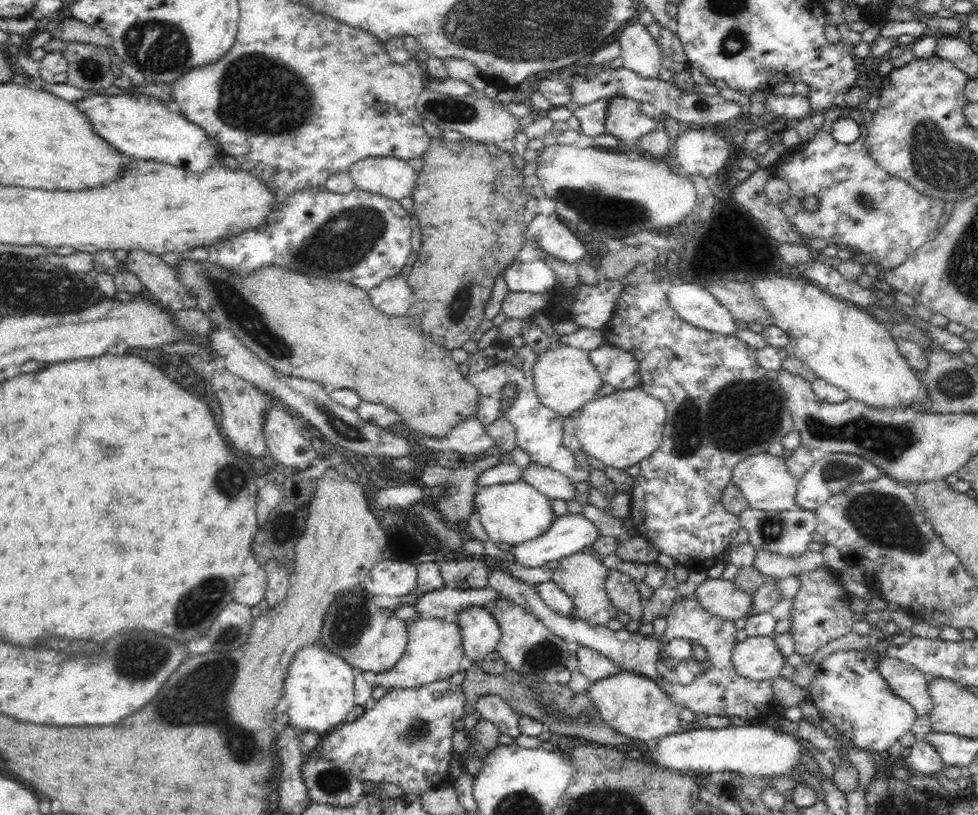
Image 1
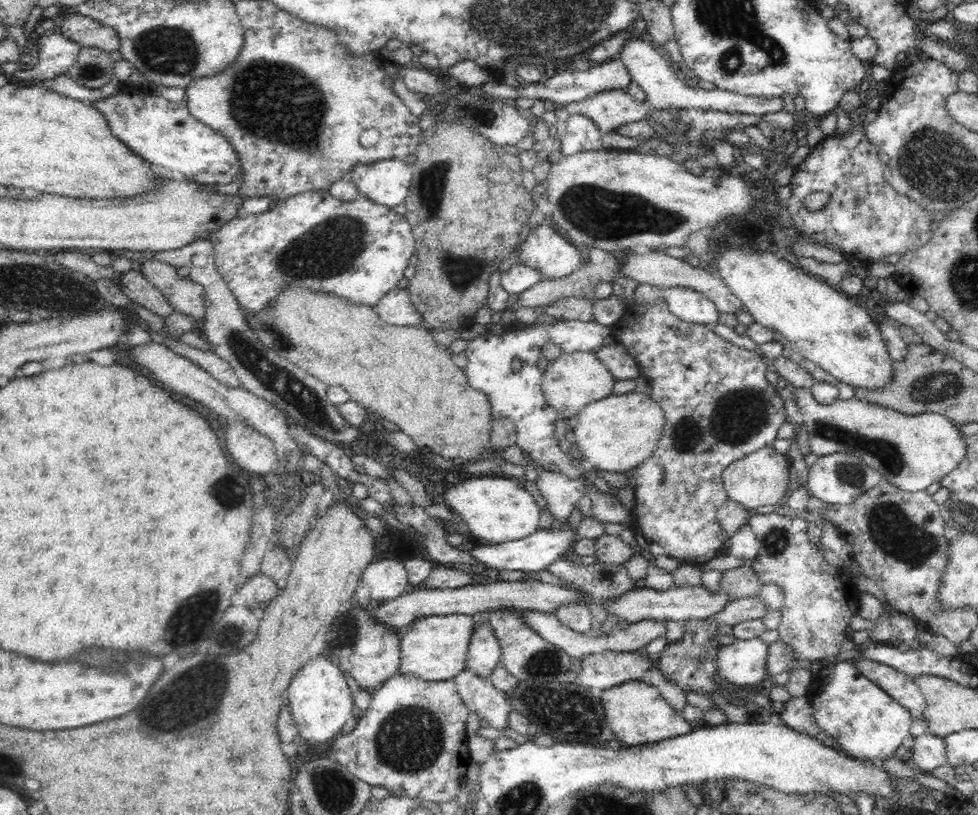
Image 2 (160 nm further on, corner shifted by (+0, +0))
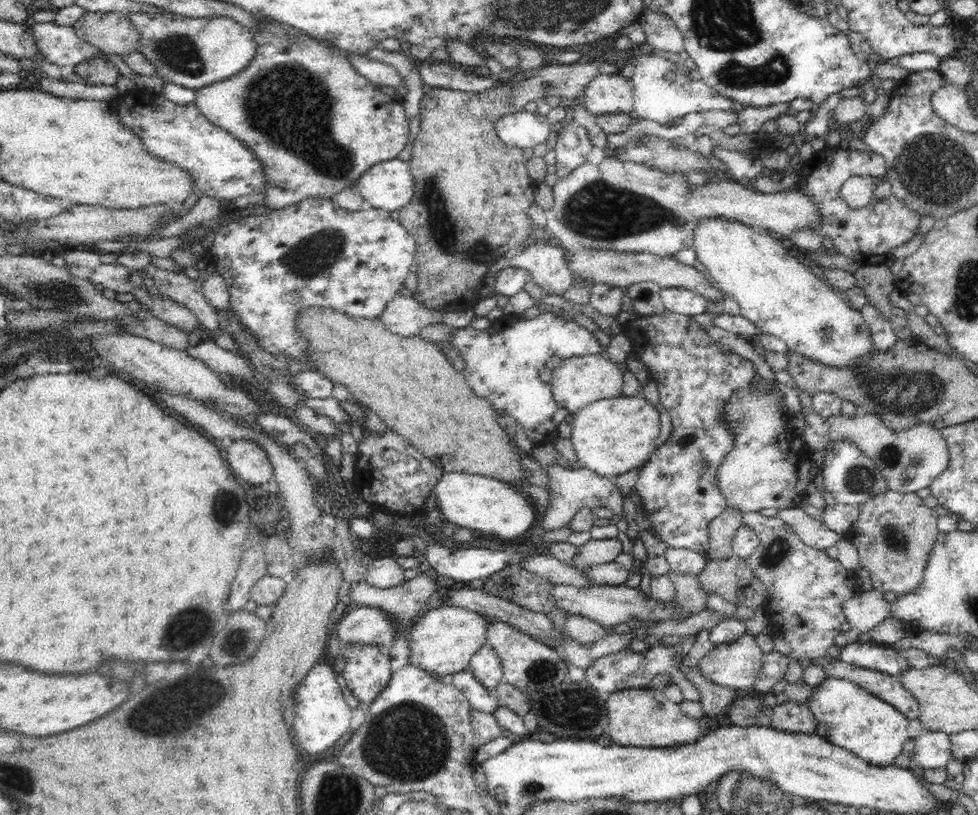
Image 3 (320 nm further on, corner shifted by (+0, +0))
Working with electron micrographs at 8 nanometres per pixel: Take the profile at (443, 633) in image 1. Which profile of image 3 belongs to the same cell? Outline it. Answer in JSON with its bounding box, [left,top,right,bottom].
[409,603,488,680]

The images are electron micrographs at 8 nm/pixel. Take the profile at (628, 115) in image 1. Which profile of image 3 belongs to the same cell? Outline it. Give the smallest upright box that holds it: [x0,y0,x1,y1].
[580,73,633,116]

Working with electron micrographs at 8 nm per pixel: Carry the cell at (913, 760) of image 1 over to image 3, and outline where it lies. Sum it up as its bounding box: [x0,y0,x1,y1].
[912,731,952,771]

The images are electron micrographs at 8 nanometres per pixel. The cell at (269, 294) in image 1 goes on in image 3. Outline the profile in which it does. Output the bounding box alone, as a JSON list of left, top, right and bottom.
[297,308,529,494]

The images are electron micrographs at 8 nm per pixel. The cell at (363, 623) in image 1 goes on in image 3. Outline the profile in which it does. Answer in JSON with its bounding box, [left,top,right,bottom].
[330,644,392,706]

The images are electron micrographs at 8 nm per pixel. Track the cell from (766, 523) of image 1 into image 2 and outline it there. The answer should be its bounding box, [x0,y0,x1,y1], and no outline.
[747,513,858,661]

